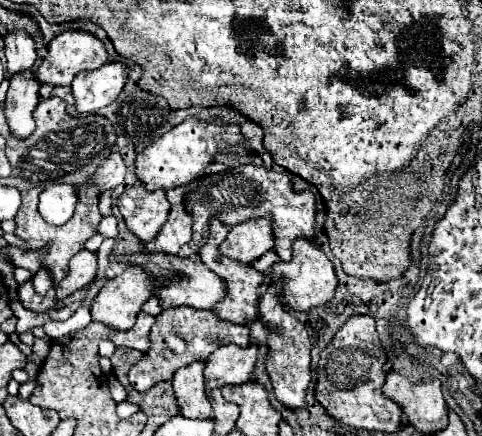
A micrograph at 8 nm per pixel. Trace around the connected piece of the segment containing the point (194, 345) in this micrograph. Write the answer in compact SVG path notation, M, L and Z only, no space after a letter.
M177 306L177 308L163 310L161 314L157 314L155 320L157 322L153 324L153 328L149 332L149 340L151 340L149 350L129 370L129 382L139 392L153 388L161 380L171 382L173 372L177 368L183 368L183 366L197 362L197 360L207 360L207 356L211 352L215 352L217 348L221 348L225 344L237 344L241 348L249 346L249 328L247 326L219 320L209 310L195 310L189 306Z

